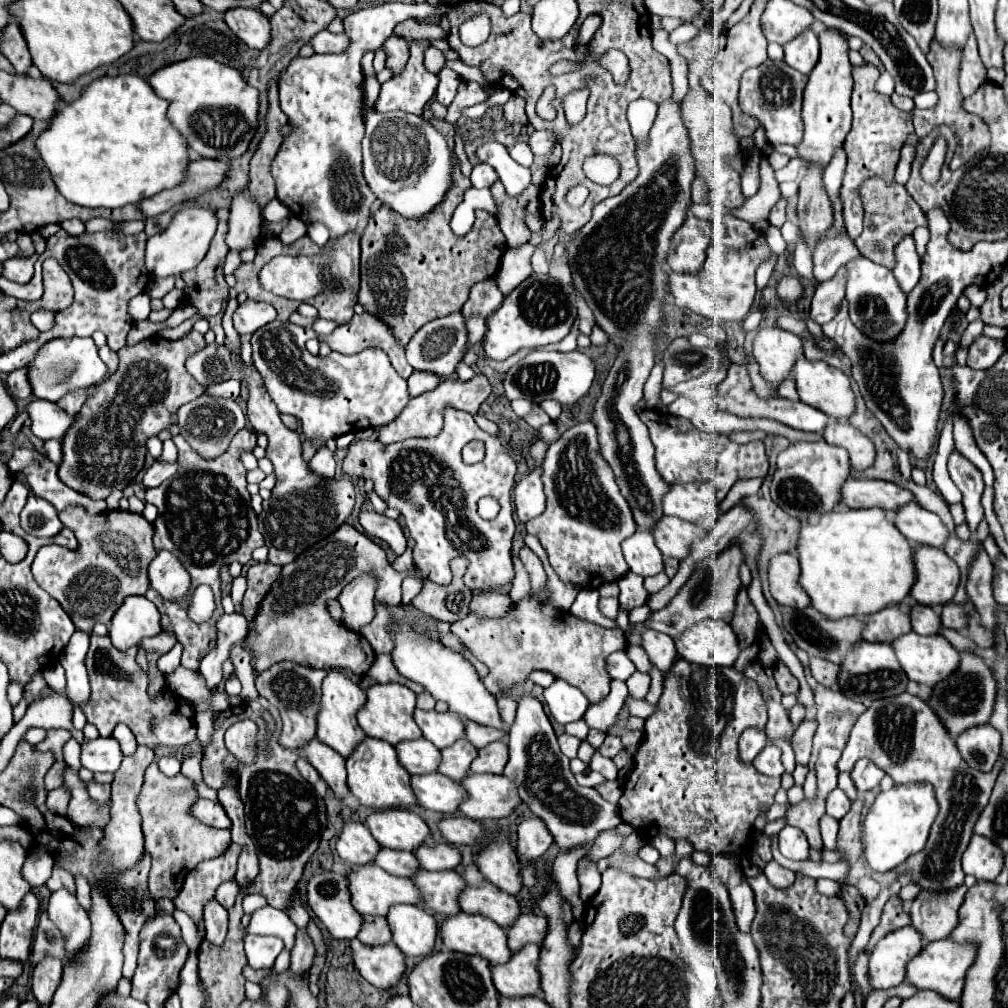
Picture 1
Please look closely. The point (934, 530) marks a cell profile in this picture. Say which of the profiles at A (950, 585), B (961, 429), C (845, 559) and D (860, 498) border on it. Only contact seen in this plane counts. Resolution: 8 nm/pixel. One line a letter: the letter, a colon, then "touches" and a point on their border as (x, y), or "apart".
A: touches (927, 544)
B: apart
C: touches (898, 530)
D: touches (902, 505)

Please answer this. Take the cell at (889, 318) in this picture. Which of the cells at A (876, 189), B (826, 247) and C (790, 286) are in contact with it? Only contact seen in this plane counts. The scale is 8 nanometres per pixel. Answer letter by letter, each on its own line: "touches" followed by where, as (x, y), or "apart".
A: touches (875, 262)
B: touches (850, 260)
C: apart

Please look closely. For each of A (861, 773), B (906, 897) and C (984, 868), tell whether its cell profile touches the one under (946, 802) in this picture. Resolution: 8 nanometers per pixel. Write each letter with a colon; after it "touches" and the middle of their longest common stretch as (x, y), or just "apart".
A: touches (872, 761)
B: touches (915, 884)
C: touches (962, 856)

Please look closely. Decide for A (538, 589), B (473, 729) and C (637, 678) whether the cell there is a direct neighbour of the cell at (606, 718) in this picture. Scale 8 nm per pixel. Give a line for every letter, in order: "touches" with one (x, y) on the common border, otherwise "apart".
A: touches (605, 695)
B: apart
C: touches (627, 688)

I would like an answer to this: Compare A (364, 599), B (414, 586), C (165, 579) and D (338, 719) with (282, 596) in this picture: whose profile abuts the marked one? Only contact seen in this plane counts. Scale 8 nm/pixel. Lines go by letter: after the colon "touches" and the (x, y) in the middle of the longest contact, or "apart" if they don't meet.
A: touches (357, 577)
B: touches (400, 586)
C: apart
D: touches (333, 667)

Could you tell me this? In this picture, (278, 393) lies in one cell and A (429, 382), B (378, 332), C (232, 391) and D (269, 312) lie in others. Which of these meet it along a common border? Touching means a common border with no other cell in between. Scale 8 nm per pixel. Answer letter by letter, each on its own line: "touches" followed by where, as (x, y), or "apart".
A: touches (407, 388)
B: touches (374, 347)
C: apart
D: touches (262, 326)

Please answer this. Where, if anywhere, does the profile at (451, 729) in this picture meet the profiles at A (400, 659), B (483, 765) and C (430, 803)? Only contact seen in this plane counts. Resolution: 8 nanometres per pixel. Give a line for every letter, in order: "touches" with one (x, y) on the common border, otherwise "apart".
A: touches (454, 712)
B: apart
C: apart

